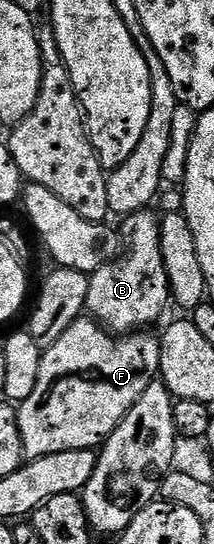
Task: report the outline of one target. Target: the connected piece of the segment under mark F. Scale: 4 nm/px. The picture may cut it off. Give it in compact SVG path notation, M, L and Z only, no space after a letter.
M94 319L74 321L57 343L43 350L37 387L18 406L24 454L34 459L72 447L102 446L145 387L156 380L160 363L159 337L151 331L114 337Z

